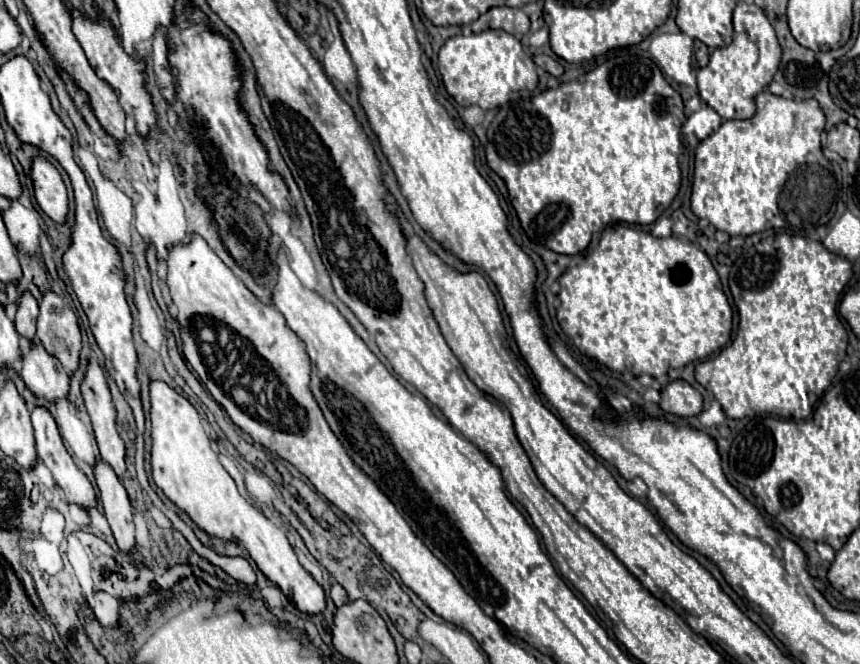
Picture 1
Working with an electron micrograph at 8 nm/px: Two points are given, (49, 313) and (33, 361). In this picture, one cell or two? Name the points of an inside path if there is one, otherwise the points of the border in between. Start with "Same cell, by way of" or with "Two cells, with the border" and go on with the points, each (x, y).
Two cells, with the border (36, 340), (44, 347), (45, 353), (60, 361), (66, 374), (71, 377)

